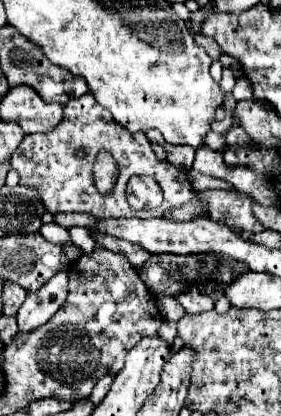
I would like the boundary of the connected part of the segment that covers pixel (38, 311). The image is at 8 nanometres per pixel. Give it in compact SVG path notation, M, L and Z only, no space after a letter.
M68 265L62 267L44 287L28 293L16 317L20 331L34 331L34 327L42 327L42 323L50 321L62 307L68 295L68 269Z

